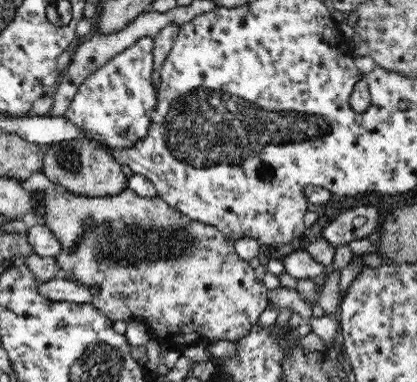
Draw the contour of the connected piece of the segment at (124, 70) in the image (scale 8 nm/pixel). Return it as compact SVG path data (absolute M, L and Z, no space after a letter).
M143 37L82 82L65 117L86 130L93 139L104 141L113 149L132 147L146 135L157 109L156 91L152 88L152 64L153 38Z

